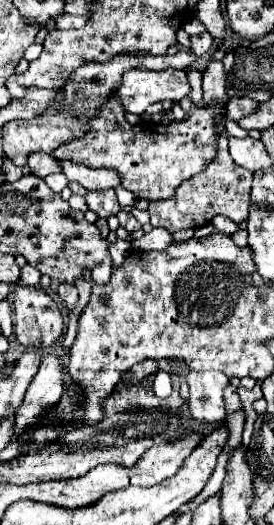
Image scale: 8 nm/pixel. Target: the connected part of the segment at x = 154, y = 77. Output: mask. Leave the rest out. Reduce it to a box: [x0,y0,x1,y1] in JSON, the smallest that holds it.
[115,71,191,115]

